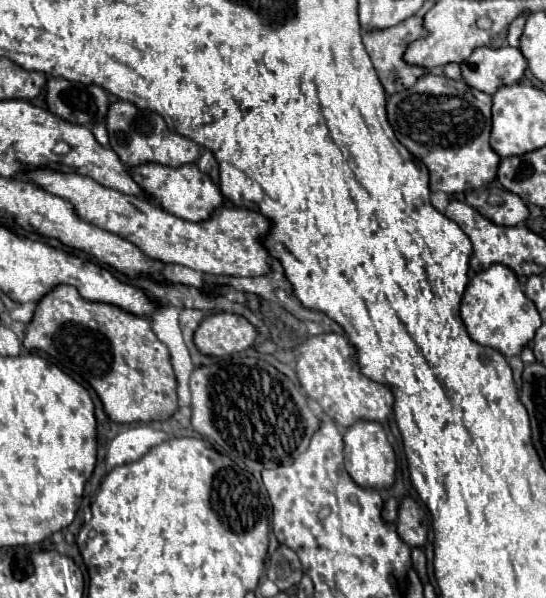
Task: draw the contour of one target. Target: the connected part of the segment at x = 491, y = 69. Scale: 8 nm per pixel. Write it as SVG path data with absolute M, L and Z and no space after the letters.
M477 48L461 64L463 80L485 92L493 94L503 84L517 84L527 70L527 60L517 48Z

